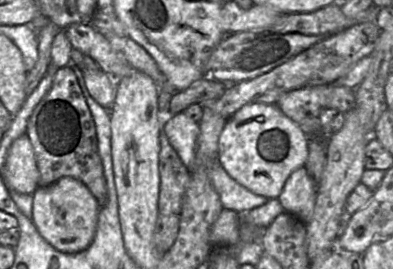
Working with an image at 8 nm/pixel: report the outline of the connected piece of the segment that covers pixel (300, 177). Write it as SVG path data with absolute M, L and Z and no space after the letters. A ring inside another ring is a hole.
M300 167L288 177L279 201L285 211L295 215L305 224L311 219L316 202L316 186L306 169Z

